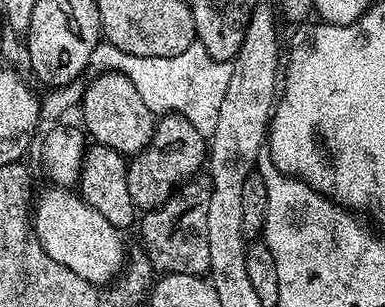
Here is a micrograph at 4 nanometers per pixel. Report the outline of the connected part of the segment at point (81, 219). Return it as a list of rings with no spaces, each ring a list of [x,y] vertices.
[[[53,184],[47,190],[37,191],[32,206],[34,234],[38,243],[64,268],[72,268],[76,276],[95,284],[110,282],[122,271],[128,253],[128,246],[122,243],[123,235],[96,212],[82,198],[81,193]]]

